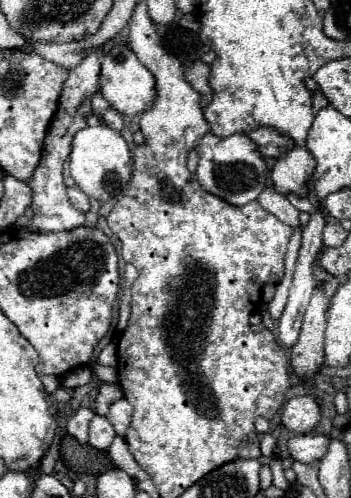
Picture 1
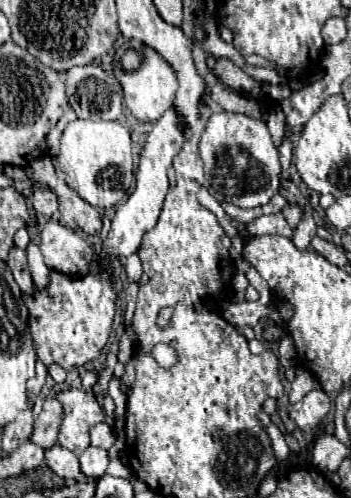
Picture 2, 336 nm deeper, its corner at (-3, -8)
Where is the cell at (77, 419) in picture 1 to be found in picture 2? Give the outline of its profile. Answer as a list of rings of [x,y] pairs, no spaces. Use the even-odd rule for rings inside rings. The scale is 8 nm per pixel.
[[[69,388],[55,396],[63,406],[63,422],[59,426],[59,446],[81,454],[89,448],[89,430],[105,420],[105,410],[97,404],[93,394]]]

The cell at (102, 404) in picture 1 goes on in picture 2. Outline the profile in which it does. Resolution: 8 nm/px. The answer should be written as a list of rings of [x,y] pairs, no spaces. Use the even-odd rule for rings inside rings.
[[[101,422],[91,428],[91,446],[109,450],[115,444],[115,432],[107,422]]]

